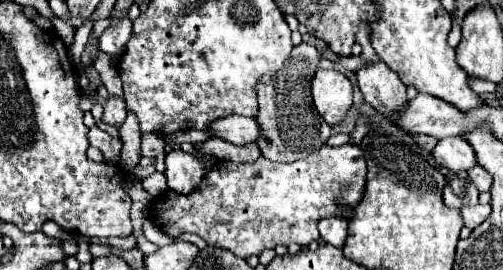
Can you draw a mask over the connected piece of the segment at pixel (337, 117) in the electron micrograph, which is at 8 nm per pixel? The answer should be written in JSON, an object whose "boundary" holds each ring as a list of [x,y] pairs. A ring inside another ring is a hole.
{"boundary":[[[318,70],[312,80],[312,98],[326,124],[340,124],[352,106],[352,84],[336,70]]]}

